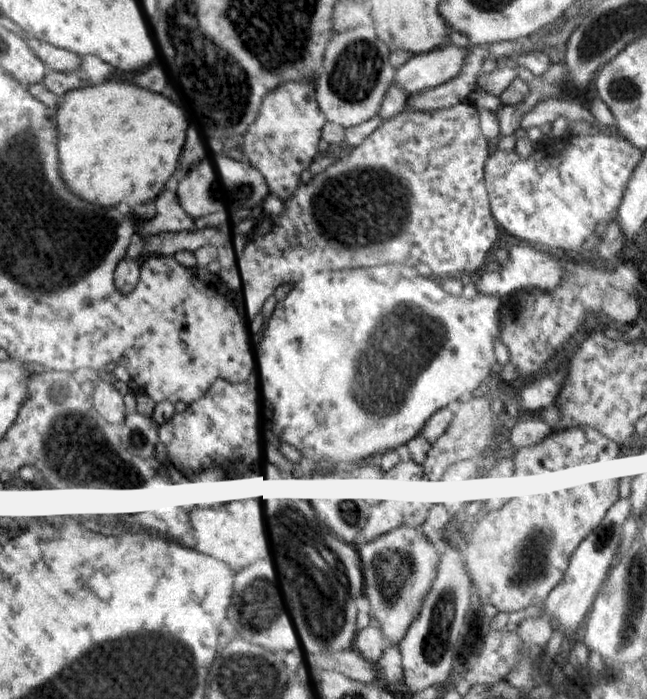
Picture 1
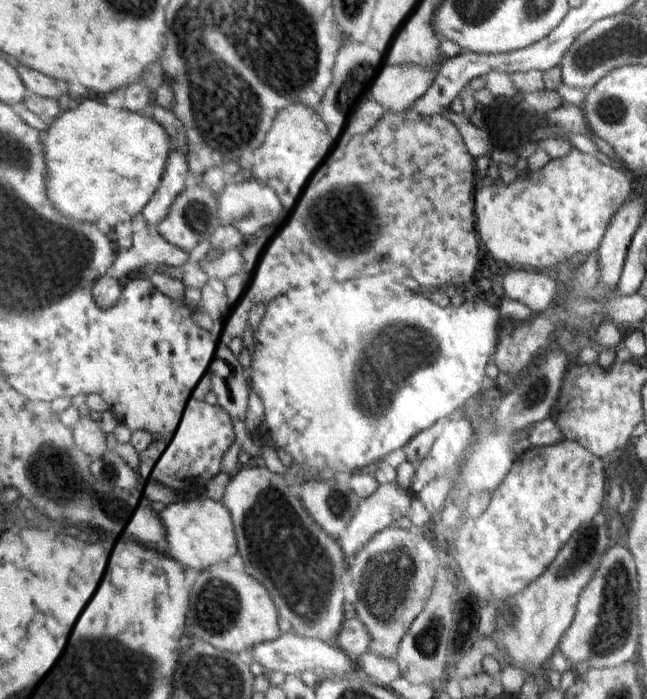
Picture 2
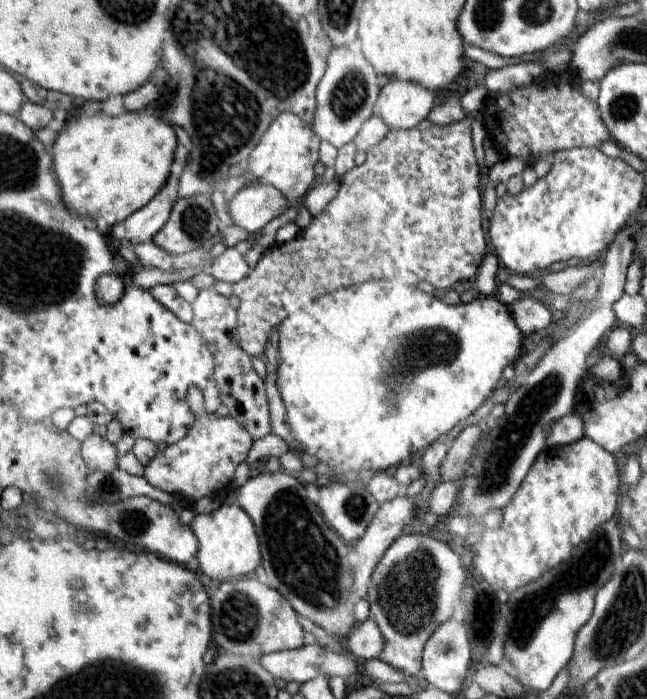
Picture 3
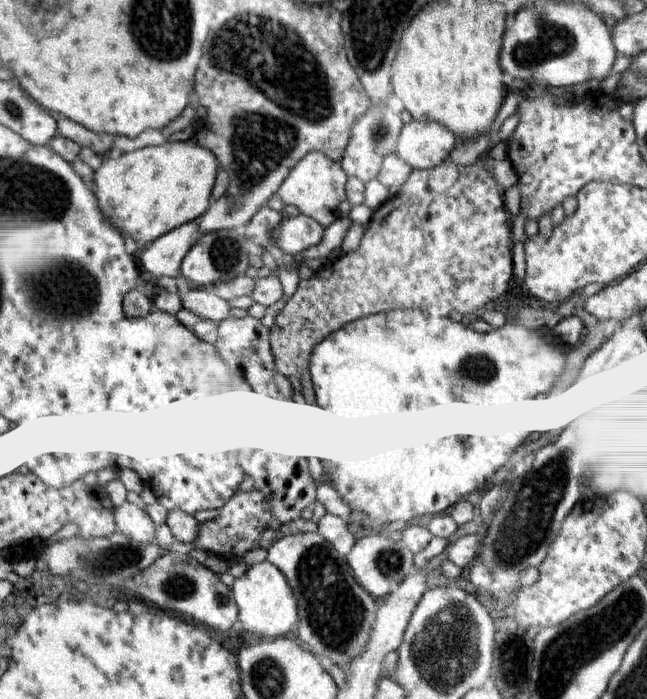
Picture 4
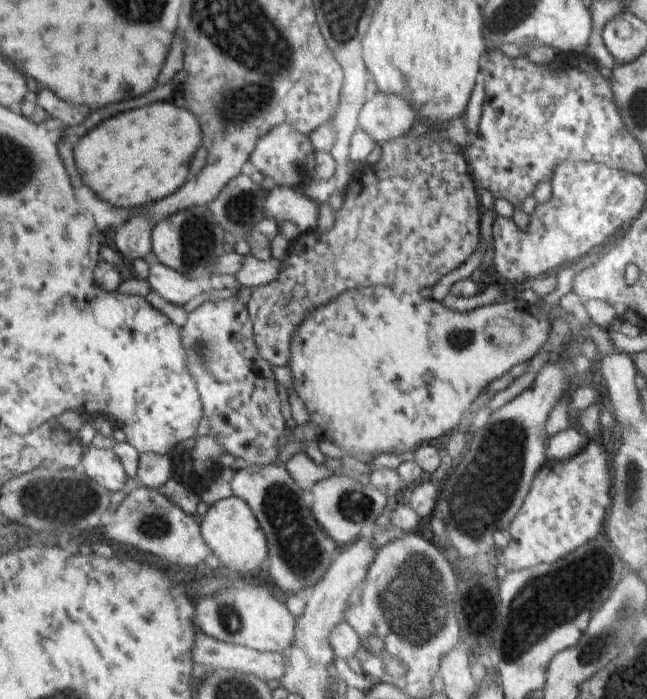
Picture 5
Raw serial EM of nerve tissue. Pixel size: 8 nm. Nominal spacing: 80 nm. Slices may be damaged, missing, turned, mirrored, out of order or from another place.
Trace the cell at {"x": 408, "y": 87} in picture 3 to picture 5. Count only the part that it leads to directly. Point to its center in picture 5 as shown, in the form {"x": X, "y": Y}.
{"x": 386, "y": 117}

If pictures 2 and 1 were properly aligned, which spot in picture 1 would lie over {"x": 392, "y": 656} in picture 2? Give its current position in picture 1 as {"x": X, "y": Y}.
{"x": 398, "y": 661}

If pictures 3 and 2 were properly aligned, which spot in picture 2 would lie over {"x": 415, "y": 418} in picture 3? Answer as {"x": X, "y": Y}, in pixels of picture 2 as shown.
{"x": 398, "y": 413}

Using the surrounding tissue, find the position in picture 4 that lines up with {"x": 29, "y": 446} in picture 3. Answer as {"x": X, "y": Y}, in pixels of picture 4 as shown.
{"x": 62, "y": 504}

